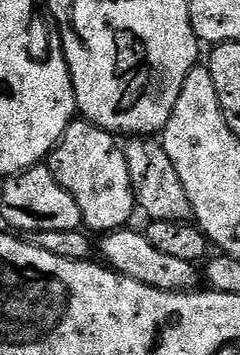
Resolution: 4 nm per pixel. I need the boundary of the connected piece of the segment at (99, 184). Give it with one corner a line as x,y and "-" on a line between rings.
75,119
70,122
48,158
52,175
56,175
56,183
60,183
60,187
64,187
72,199
76,199
83,226
87,230
95,229
98,235
127,228
131,224
130,216
136,213
126,154
118,141
119,138
106,129
85,119

